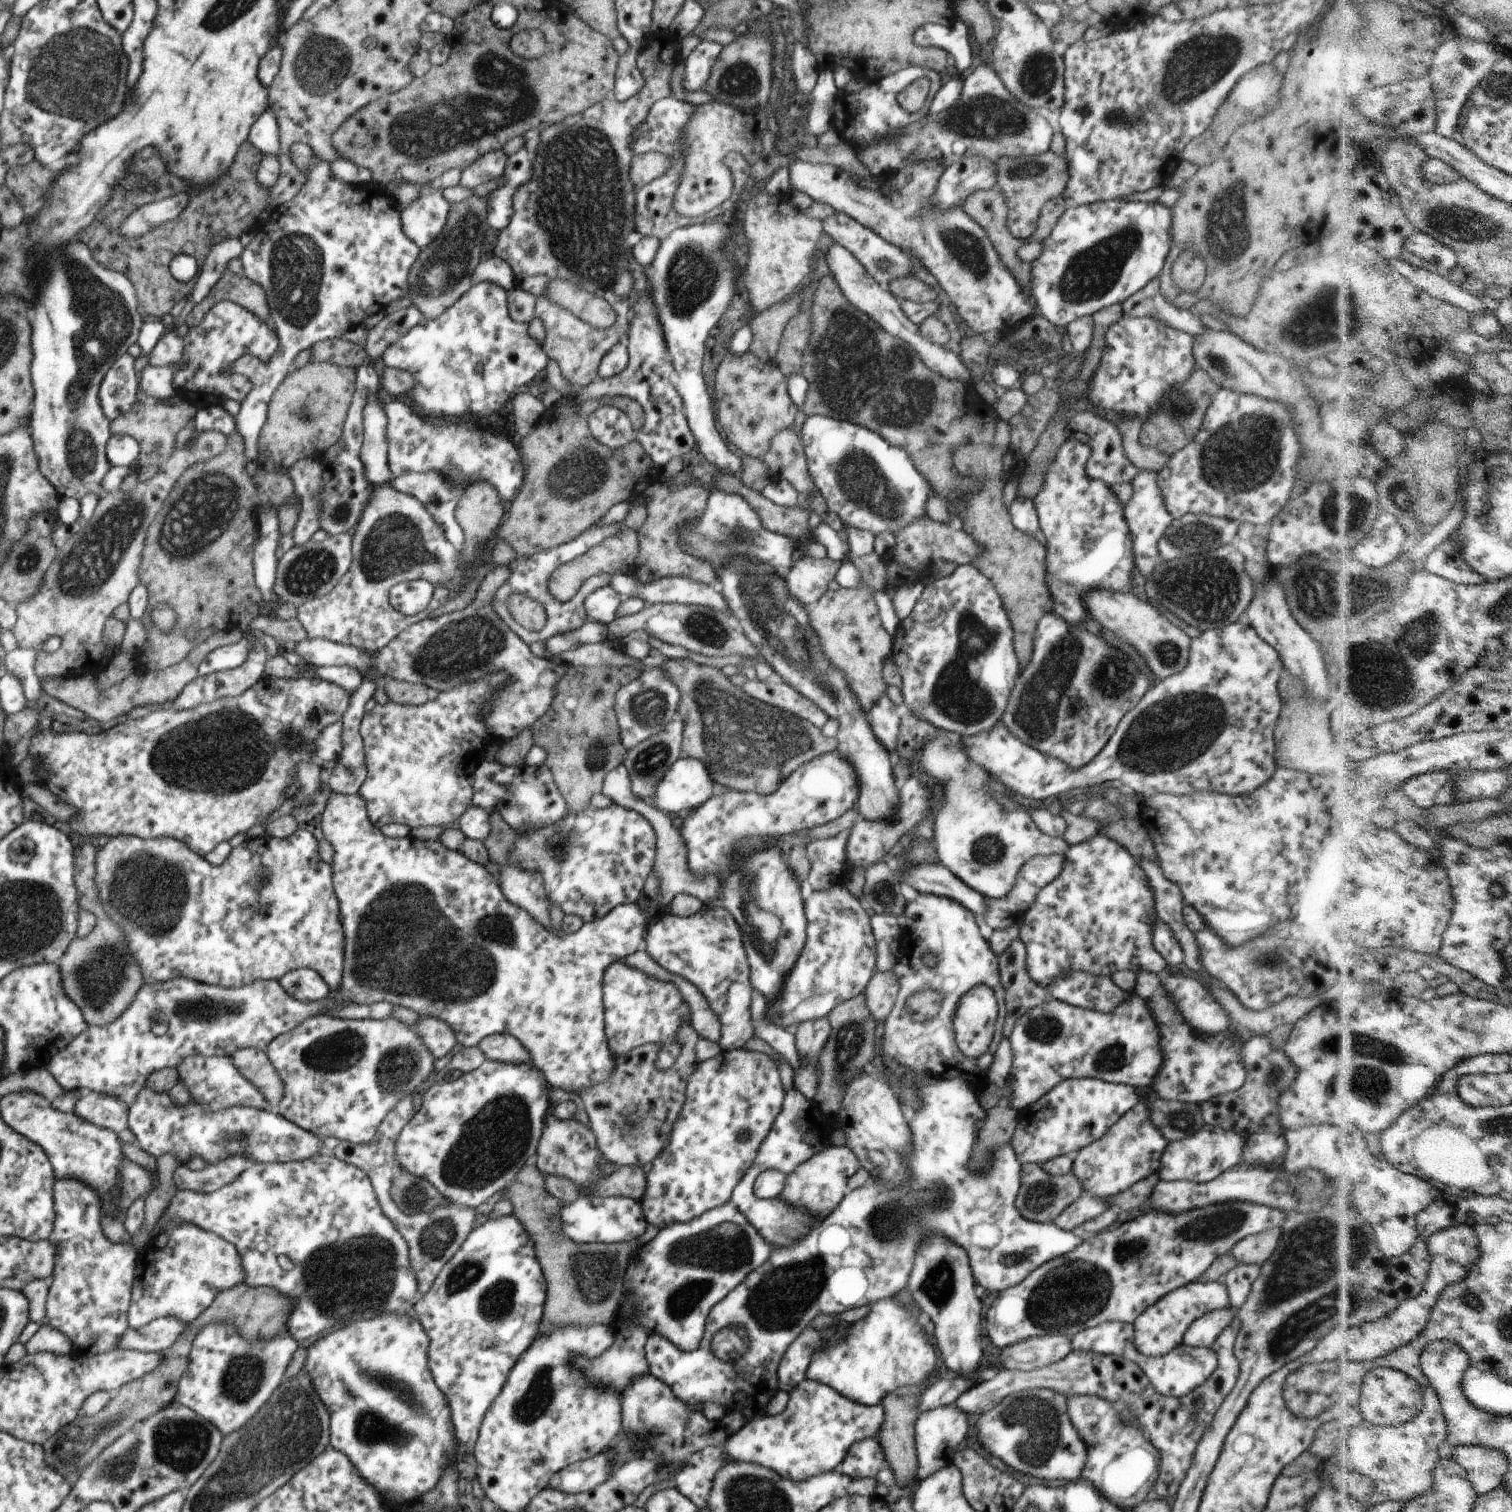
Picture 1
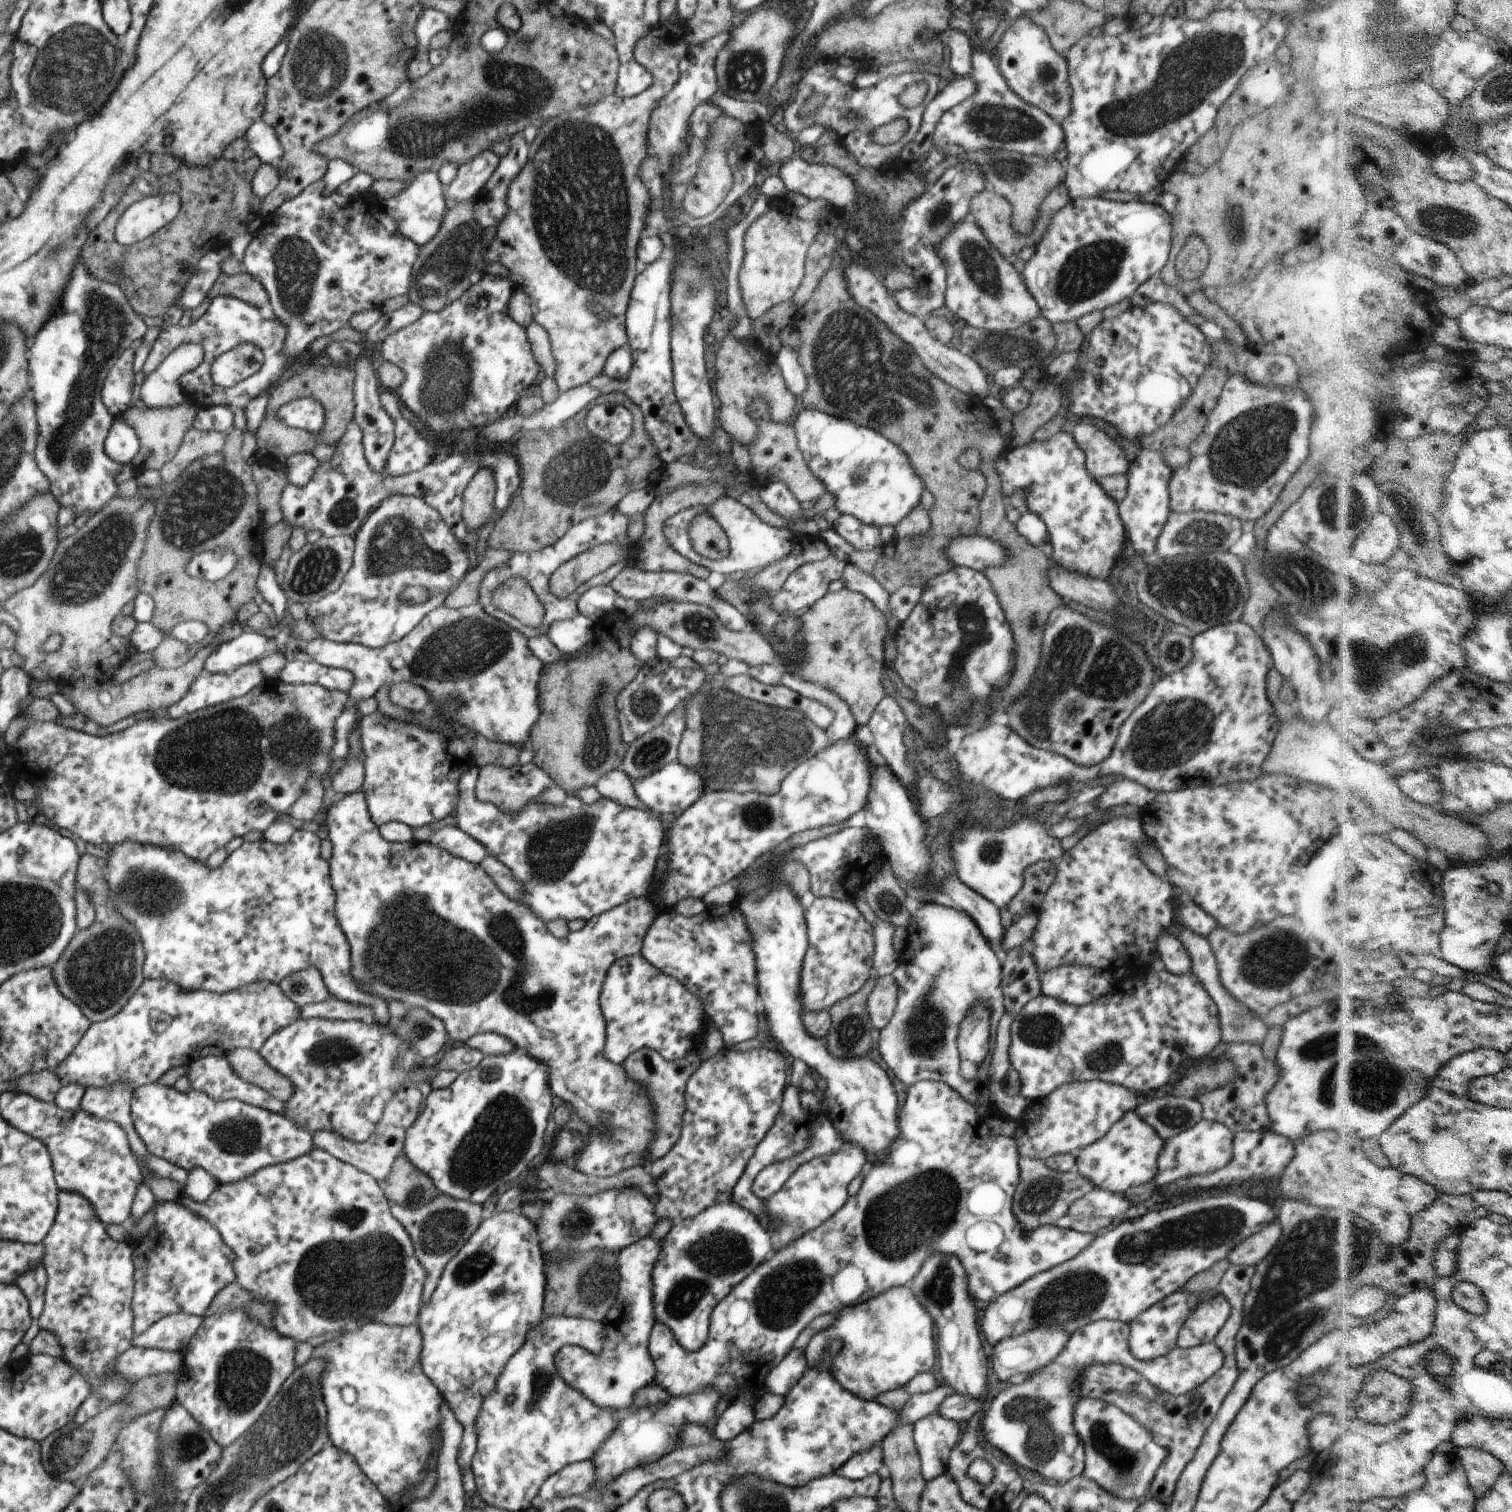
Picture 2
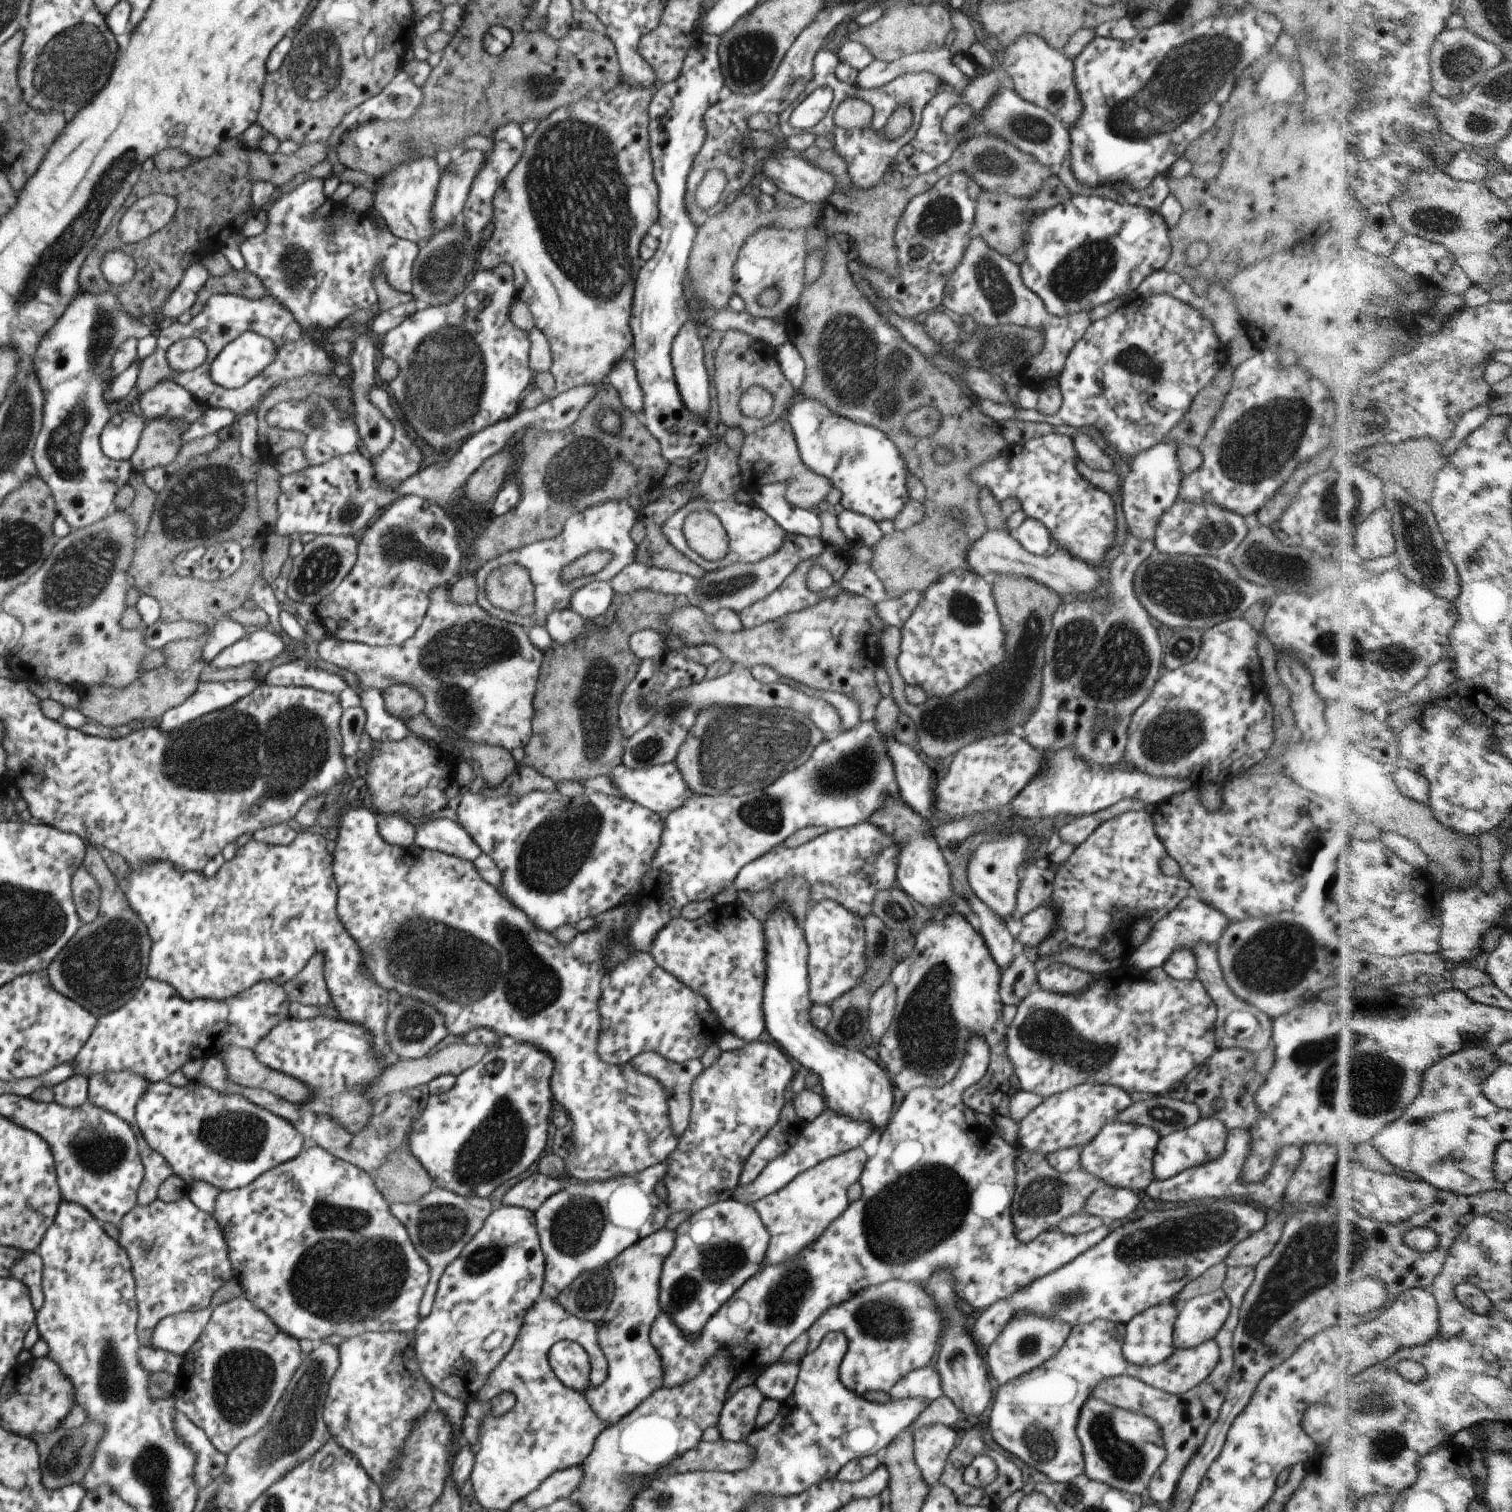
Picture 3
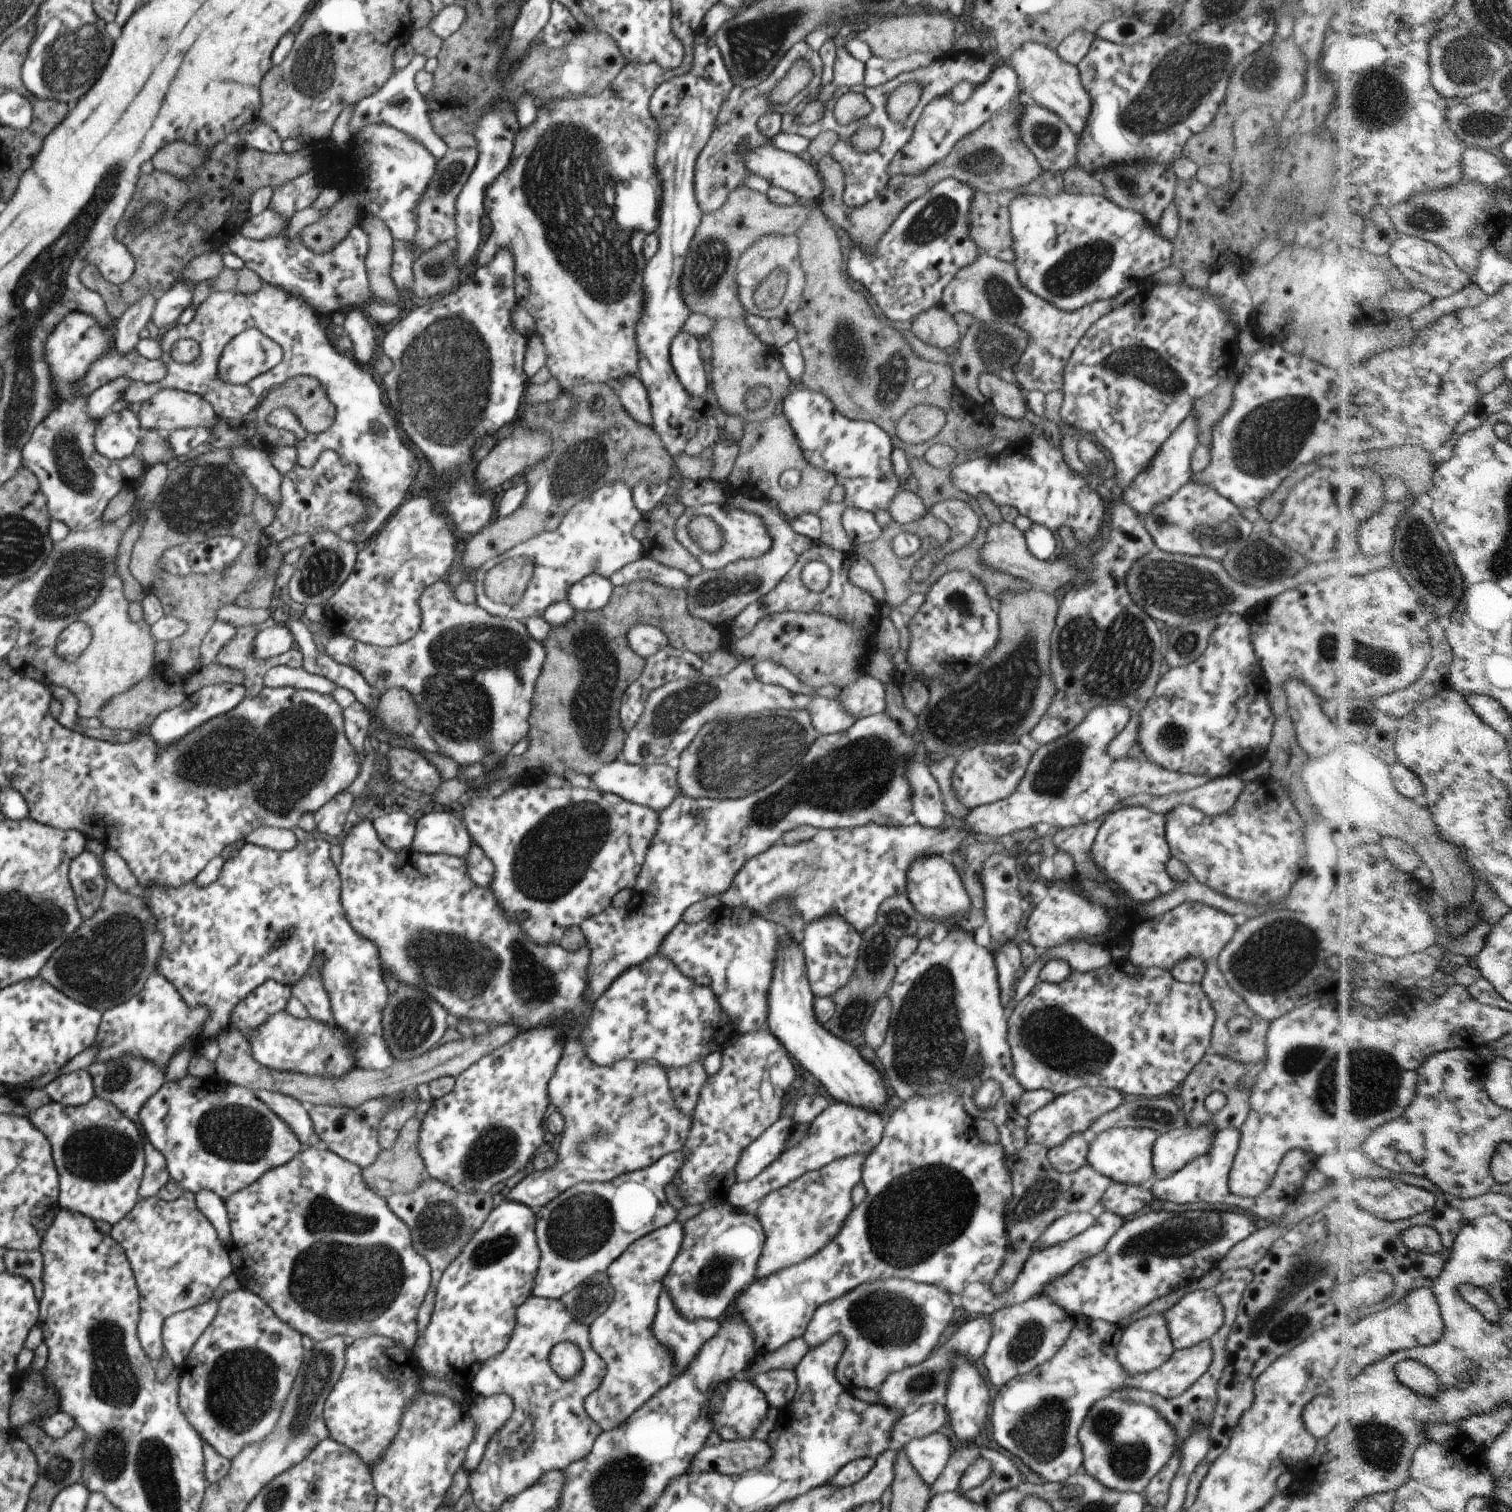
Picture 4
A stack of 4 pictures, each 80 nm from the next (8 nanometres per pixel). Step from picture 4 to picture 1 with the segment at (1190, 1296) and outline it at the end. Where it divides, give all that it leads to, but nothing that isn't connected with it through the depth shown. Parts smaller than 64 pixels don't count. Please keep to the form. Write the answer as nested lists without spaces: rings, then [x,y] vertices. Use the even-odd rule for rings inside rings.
[[[1231,1306],[1215,1309],[1195,1319],[1183,1333],[1181,1344],[1193,1347],[1209,1348],[1219,1333],[1233,1320]]]

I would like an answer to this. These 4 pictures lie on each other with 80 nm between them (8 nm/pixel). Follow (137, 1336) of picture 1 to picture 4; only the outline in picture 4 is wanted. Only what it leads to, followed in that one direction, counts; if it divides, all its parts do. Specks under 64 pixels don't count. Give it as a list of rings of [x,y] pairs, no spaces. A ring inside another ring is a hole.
[[[211,1298],[205,1304],[173,1313],[163,1320],[160,1337],[164,1354],[175,1368],[185,1360],[191,1345],[213,1320],[216,1302]]]

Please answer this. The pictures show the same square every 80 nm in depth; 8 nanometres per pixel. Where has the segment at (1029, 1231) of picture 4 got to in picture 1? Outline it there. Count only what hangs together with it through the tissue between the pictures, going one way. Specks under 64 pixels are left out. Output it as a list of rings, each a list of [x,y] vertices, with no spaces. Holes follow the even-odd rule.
[[[1031,1163],[1022,1164],[1020,1187],[1014,1197],[1015,1208],[1027,1221],[1051,1223],[1062,1210],[1083,1194],[1080,1184],[1081,1182],[1071,1172],[1063,1176],[1050,1175],[1040,1166]]]

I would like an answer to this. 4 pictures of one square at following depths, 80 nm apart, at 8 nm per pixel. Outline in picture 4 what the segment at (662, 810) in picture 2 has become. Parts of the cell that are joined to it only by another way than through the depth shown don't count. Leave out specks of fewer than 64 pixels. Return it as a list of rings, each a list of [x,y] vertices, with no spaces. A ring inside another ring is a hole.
[[[615,758],[611,763],[602,764],[589,778],[594,788],[601,792],[616,794],[626,801],[649,807],[656,813],[668,807],[680,792],[673,764],[630,765],[621,758]]]

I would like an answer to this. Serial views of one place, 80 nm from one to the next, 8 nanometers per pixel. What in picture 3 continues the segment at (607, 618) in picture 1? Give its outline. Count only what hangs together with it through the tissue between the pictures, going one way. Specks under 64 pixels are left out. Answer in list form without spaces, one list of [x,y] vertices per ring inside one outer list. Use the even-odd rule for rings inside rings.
[[[589,581],[572,592],[568,608],[586,620],[596,619],[609,610],[614,594],[608,582]]]

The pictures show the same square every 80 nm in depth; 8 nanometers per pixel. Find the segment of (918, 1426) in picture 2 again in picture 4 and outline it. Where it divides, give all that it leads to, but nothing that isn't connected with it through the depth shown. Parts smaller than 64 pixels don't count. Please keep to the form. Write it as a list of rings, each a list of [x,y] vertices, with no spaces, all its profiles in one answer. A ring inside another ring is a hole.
[[[935,1431],[924,1437],[912,1438],[905,1445],[906,1455],[921,1480],[930,1488],[941,1474],[952,1448],[949,1439]]]

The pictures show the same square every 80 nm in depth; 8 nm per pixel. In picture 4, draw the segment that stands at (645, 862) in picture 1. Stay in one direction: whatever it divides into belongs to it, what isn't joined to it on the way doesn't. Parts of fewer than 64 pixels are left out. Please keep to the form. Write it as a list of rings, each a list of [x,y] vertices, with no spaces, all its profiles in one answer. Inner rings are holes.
[[[533,784],[529,786],[521,785],[507,789],[499,796],[483,796],[476,792],[470,792],[468,800],[462,805],[459,819],[464,824],[470,838],[479,845],[487,858],[494,866],[493,878],[489,888],[495,895],[496,901],[504,910],[506,917],[514,918],[521,927],[537,944],[547,944],[559,942],[564,930],[577,925],[590,916],[599,914],[612,904],[612,898],[620,890],[634,887],[638,872],[641,870],[645,853],[649,848],[653,835],[658,830],[658,814],[651,808],[632,803],[622,799],[613,793],[604,793],[599,789],[576,789],[569,784],[563,784],[561,788],[550,788],[544,784]]]

